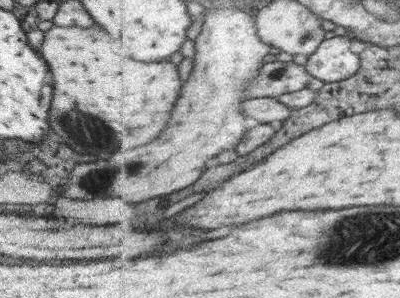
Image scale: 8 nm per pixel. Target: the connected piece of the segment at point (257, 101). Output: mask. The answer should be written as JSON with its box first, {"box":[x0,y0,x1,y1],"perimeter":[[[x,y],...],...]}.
{"box":[239,97,294,124],"perimeter":[[[278,97],[247,99],[239,109],[247,113],[249,117],[259,120],[261,124],[269,124],[277,120],[284,123],[294,113],[294,109],[281,102]]]}

